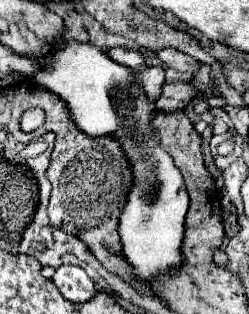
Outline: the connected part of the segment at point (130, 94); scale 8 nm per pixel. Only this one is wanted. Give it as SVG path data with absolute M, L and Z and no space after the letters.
M64 41L62 47L58 45L52 51L52 59L46 61L44 69L32 79L36 85L58 93L68 103L74 123L84 133L120 137L122 149L134 171L134 187L120 215L120 239L126 261L142 279L178 267L182 263L180 243L184 237L188 193L182 173L176 169L172 157L160 149L158 137L150 129L150 113L156 109L134 83L134 73L112 61L98 47Z

